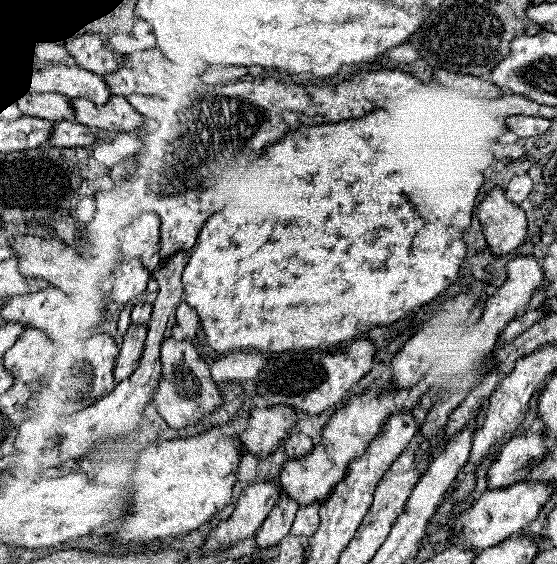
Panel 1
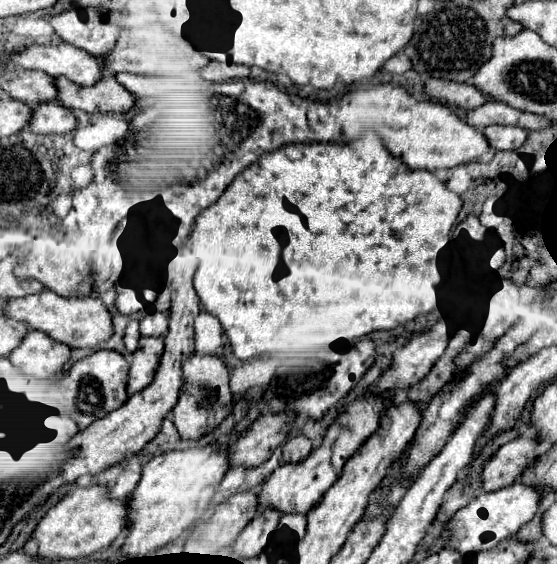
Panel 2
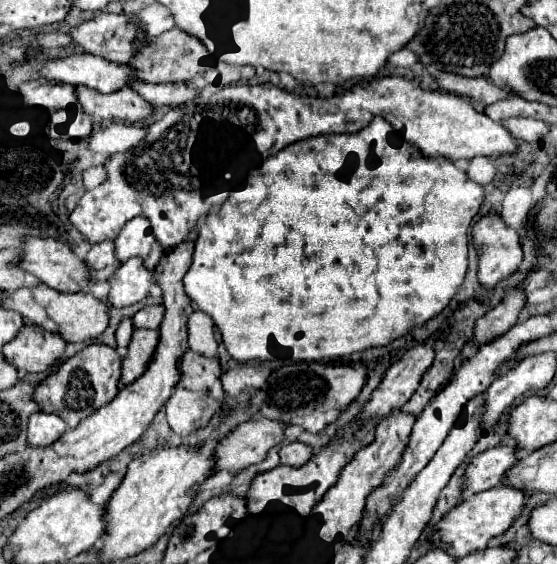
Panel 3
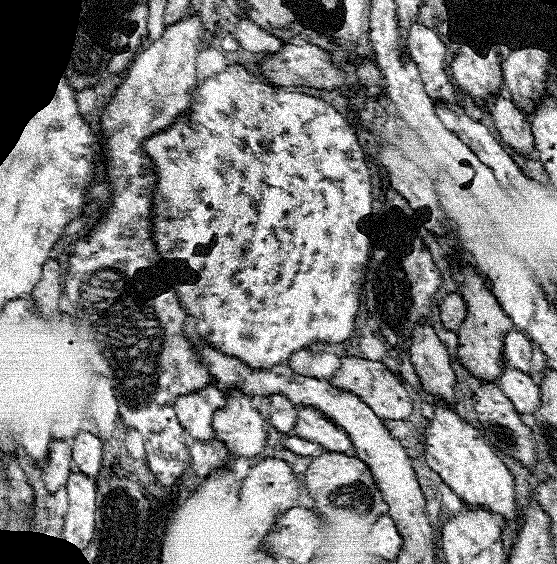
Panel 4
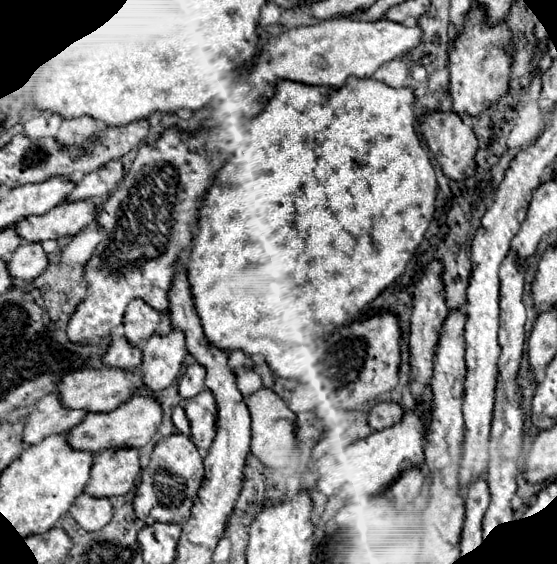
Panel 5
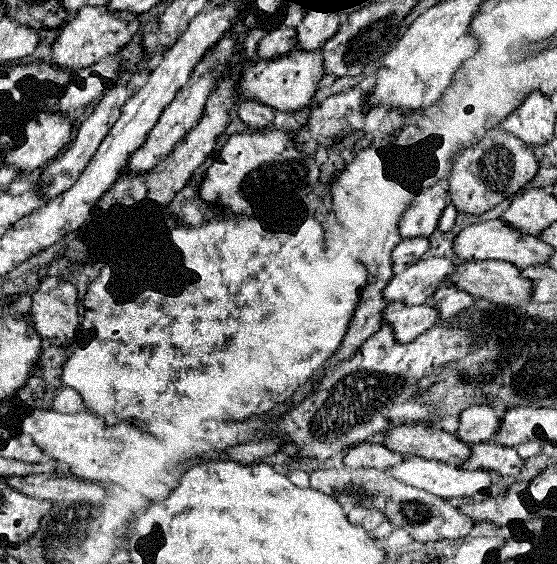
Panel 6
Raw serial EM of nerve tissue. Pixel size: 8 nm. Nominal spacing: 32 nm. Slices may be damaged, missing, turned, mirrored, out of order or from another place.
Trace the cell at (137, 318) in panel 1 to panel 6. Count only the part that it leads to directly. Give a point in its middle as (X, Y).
(411, 248)

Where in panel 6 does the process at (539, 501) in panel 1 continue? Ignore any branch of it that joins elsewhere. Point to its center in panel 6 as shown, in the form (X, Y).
(95, 31)

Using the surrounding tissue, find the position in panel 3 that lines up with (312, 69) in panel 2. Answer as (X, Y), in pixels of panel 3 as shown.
(312, 65)

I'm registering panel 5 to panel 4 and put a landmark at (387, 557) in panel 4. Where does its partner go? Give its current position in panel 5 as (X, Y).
(149, 556)

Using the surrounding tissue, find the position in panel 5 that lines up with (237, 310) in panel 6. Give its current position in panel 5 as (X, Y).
(301, 247)

